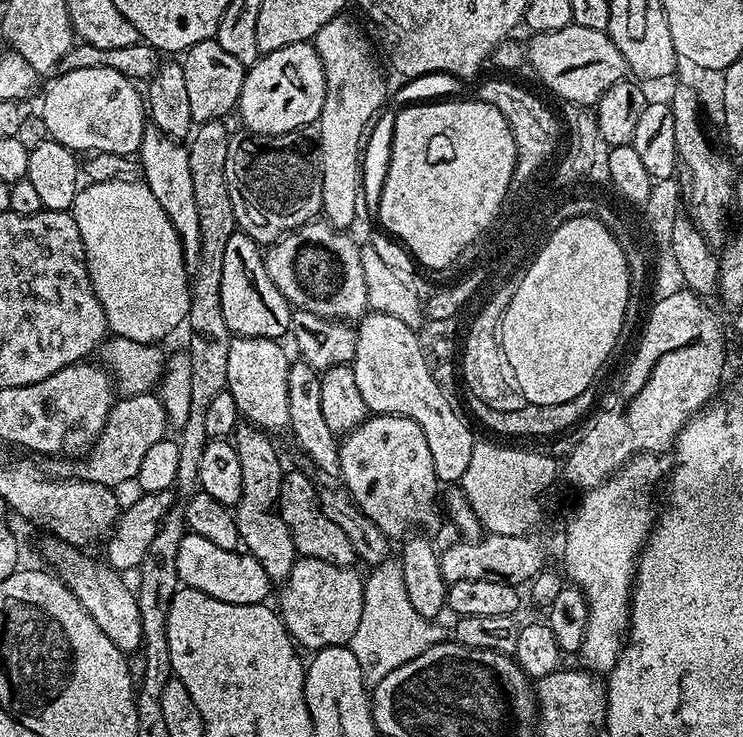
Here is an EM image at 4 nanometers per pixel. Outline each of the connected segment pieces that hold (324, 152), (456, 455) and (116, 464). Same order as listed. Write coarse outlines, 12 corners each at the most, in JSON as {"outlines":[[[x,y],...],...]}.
{"outlines":[[[341,14],[314,47],[322,216],[351,229],[360,143],[390,96],[371,42]],[[369,310],[351,366],[369,413],[416,422],[439,483],[478,440],[426,366],[417,329]],[[159,395],[117,399],[83,456],[52,458],[52,478],[116,490],[169,435]]]}

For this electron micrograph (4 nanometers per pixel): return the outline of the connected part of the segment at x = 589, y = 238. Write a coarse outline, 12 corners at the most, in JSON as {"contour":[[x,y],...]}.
{"contour":[[554,230],[500,317],[529,404],[578,398],[621,343],[626,255]]}

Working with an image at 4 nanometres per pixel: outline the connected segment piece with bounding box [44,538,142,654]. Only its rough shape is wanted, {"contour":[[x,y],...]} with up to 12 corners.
{"contour":[[48,538],[51,571],[125,654],[142,644],[136,593],[107,563]]}

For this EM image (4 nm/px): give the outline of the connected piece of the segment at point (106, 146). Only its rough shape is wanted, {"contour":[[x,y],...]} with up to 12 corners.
{"contour":[[109,68],[60,72],[38,108],[77,154],[139,153],[146,100]]}

